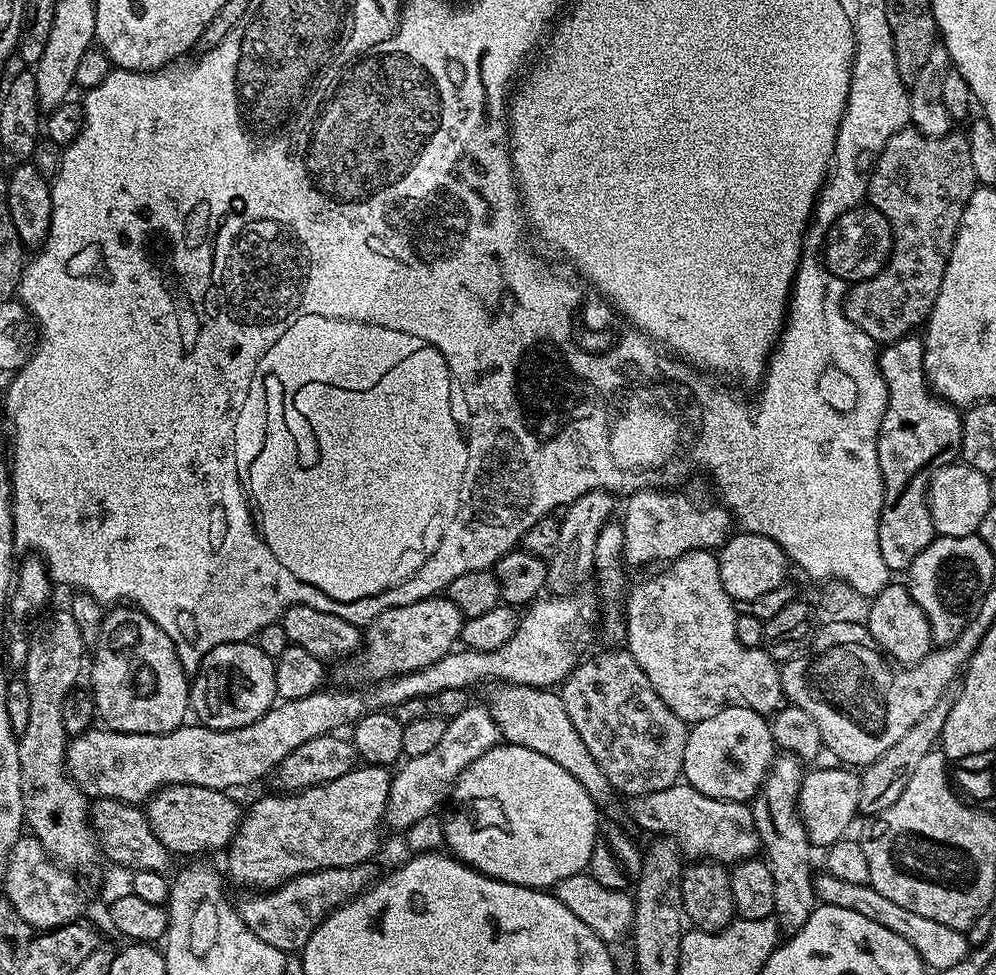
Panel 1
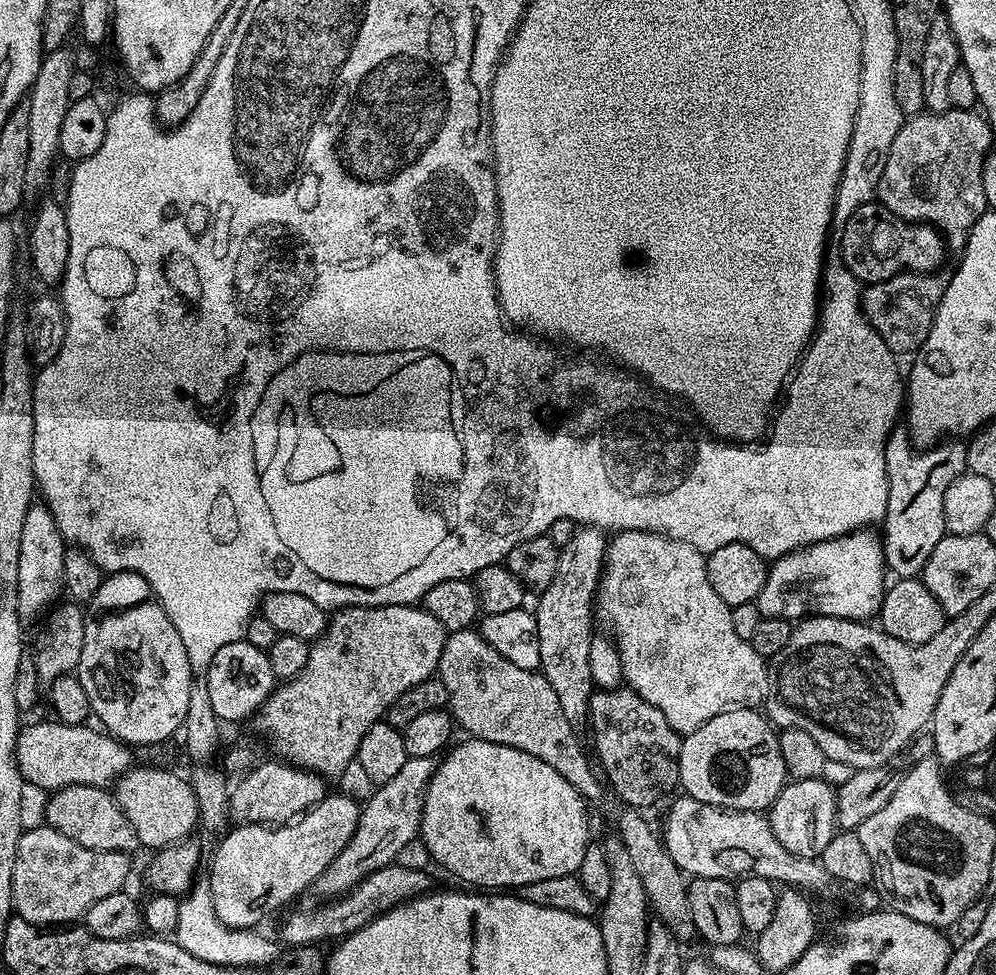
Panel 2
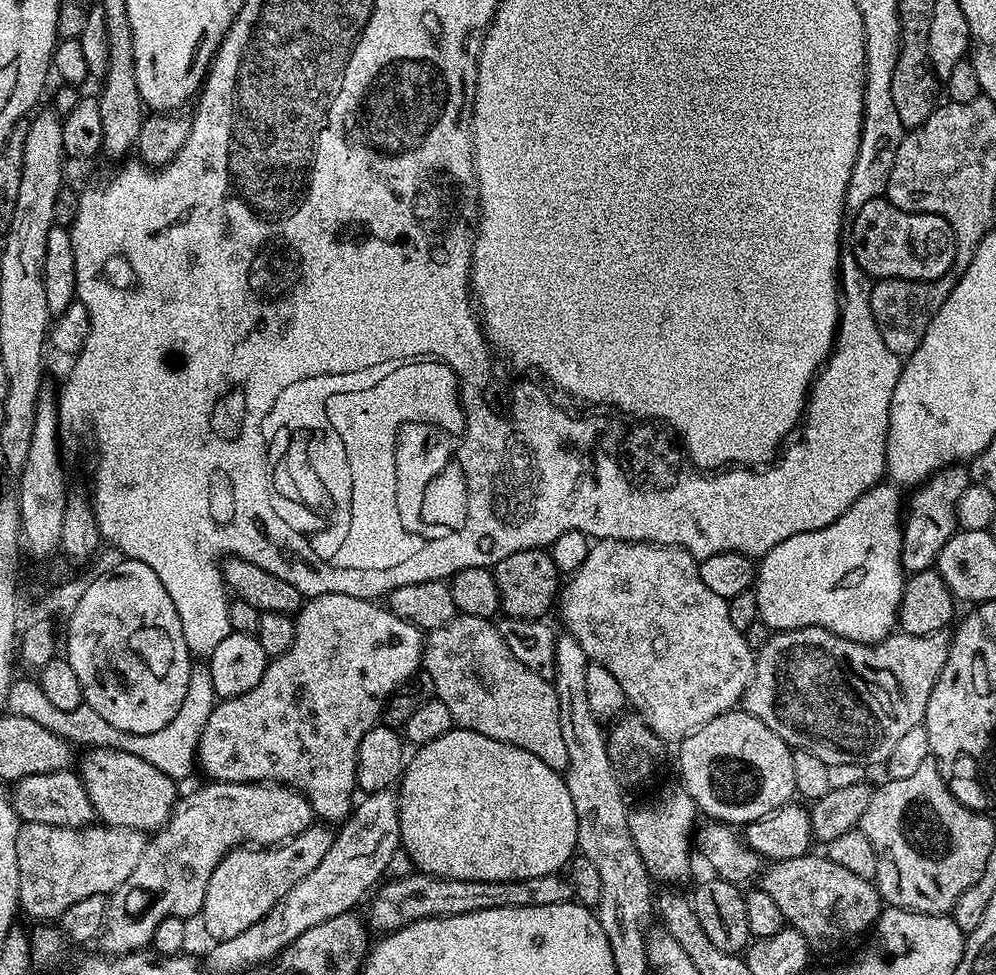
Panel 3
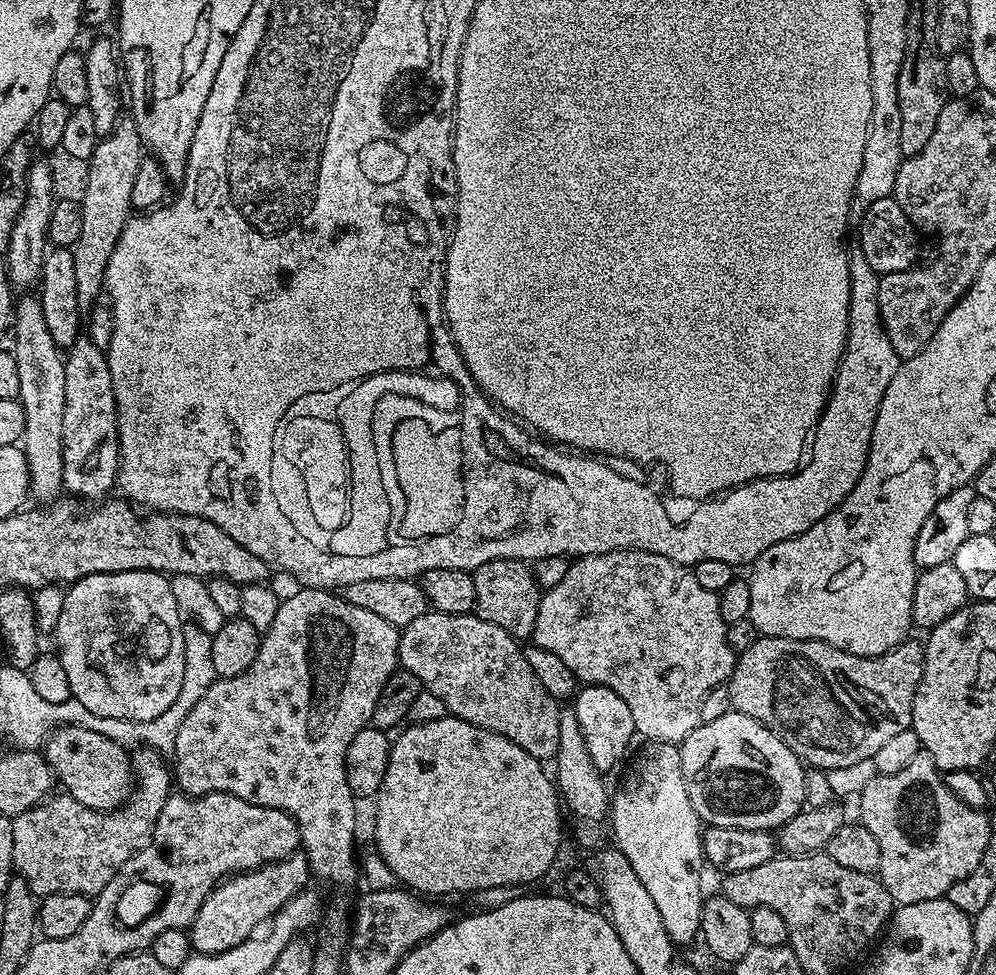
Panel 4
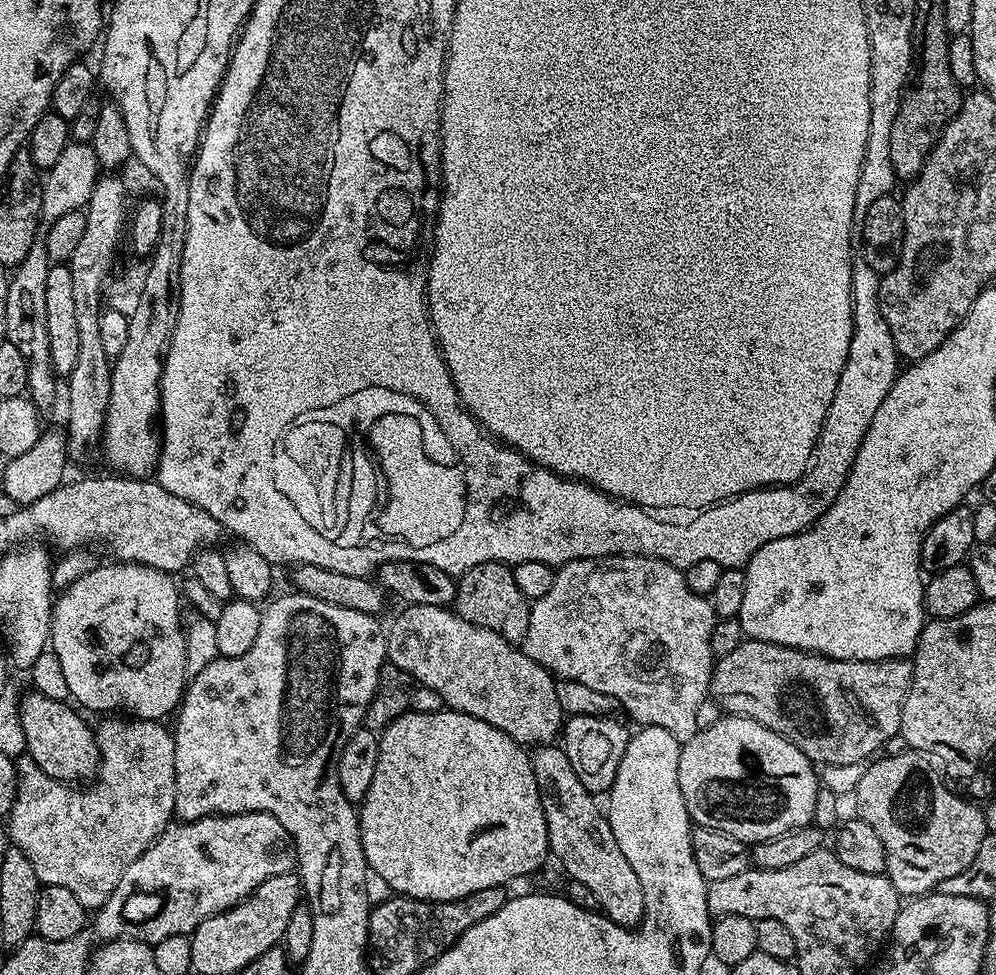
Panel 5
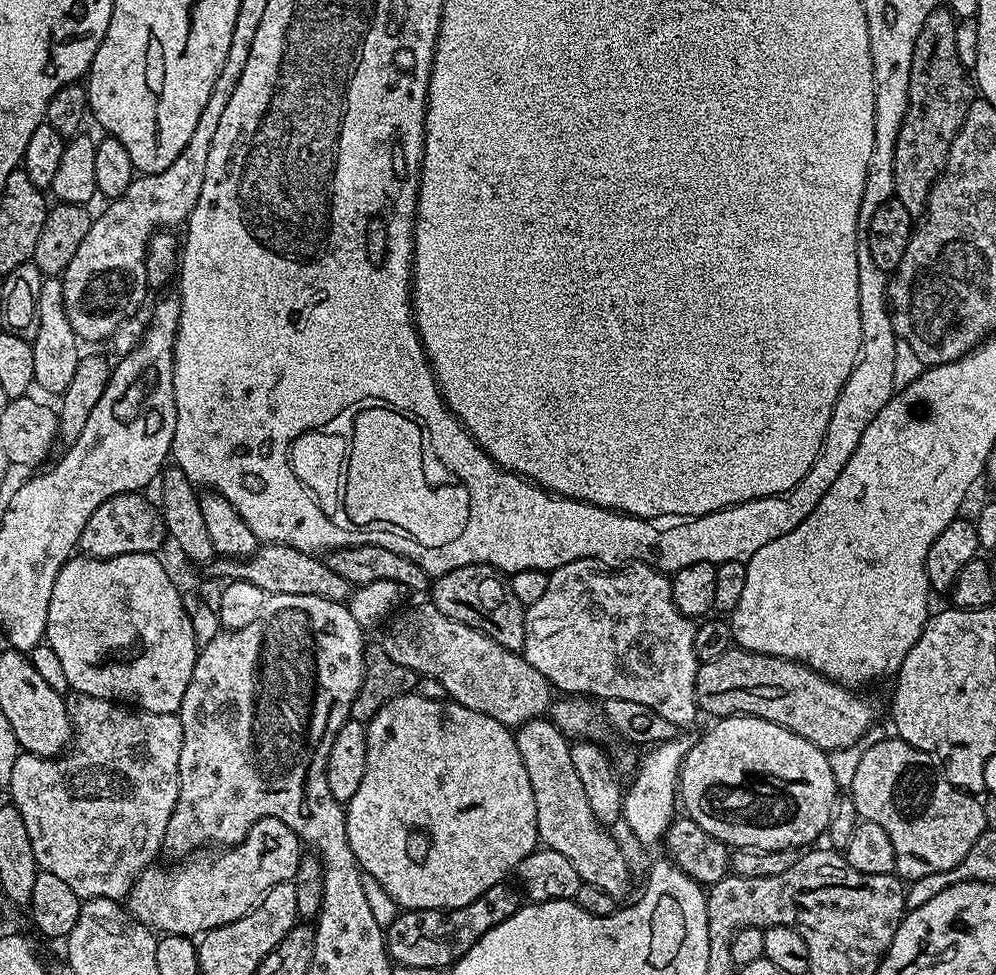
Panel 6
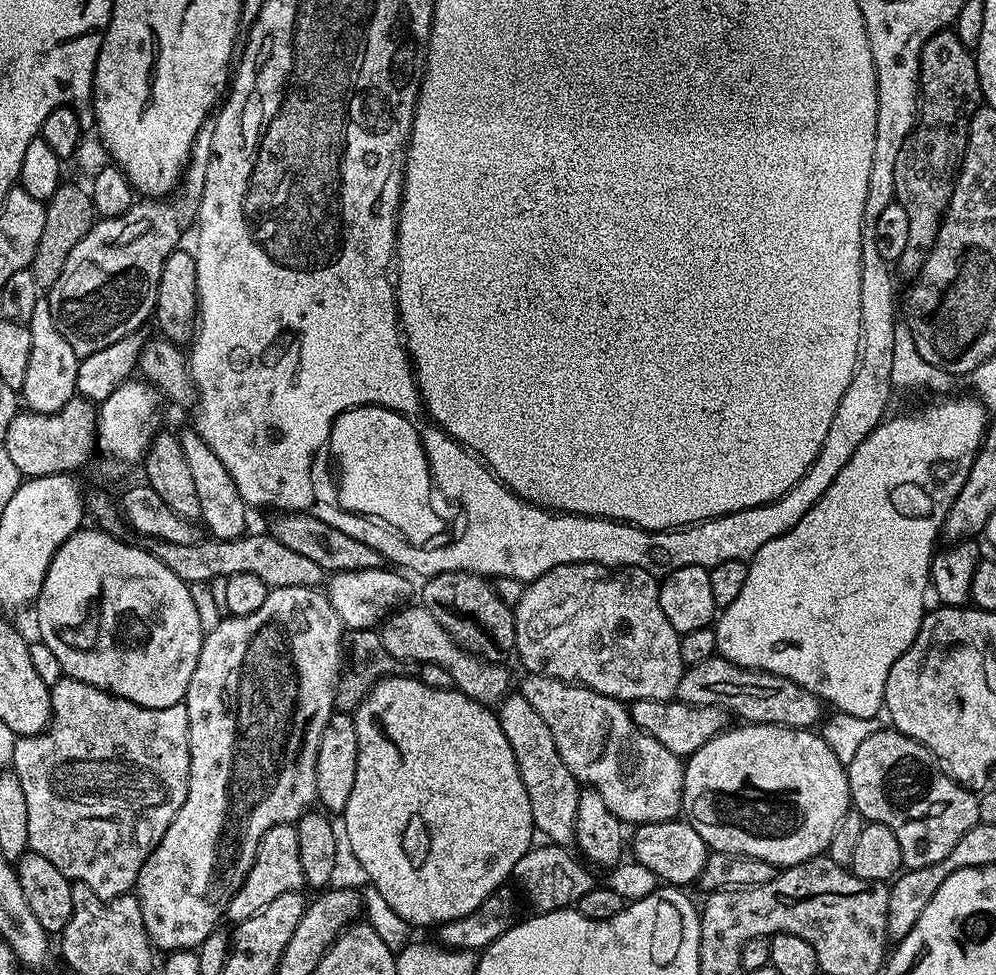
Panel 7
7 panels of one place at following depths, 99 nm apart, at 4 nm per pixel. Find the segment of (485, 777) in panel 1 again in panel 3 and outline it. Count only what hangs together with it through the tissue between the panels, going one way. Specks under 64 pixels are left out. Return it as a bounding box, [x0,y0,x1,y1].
[398,726,578,882]

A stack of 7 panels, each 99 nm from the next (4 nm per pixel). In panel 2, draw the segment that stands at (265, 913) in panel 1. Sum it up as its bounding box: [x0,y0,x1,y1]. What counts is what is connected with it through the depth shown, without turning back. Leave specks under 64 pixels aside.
[280,862,433,946]

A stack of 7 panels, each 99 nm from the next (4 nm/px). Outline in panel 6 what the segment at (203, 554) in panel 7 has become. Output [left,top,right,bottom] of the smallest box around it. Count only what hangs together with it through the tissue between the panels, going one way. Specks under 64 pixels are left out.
[206,543,350,604]

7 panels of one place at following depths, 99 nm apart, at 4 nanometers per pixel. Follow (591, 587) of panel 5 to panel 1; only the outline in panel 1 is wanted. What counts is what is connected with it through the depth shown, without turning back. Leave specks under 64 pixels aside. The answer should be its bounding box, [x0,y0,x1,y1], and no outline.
[626,550,781,726]

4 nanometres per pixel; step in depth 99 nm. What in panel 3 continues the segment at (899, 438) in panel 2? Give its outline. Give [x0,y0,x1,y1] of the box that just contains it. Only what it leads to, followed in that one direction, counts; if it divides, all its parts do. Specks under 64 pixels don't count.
[900,463,972,573]

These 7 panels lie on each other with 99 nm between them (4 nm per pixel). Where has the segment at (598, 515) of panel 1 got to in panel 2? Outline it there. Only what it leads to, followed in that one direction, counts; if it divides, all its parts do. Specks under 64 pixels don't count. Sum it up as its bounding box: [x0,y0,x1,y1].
[534,526,606,726]

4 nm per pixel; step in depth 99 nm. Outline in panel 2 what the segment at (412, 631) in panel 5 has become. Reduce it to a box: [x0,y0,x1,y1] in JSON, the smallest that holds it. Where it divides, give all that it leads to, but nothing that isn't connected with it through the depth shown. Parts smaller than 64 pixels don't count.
[438,628,606,802]

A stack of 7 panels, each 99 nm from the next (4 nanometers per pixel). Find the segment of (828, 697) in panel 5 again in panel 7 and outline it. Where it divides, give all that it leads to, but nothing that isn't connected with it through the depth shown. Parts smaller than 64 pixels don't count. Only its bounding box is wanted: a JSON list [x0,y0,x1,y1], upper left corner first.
[676,654,822,729]

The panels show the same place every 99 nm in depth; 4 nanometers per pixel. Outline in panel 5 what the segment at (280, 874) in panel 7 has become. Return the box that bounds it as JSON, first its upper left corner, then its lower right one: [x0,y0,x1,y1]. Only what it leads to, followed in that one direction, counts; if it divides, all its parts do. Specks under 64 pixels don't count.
[90,812,298,945]

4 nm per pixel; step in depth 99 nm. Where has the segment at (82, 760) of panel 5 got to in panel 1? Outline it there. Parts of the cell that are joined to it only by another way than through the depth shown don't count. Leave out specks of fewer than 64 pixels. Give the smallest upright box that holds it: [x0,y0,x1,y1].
[146,784,242,858]

